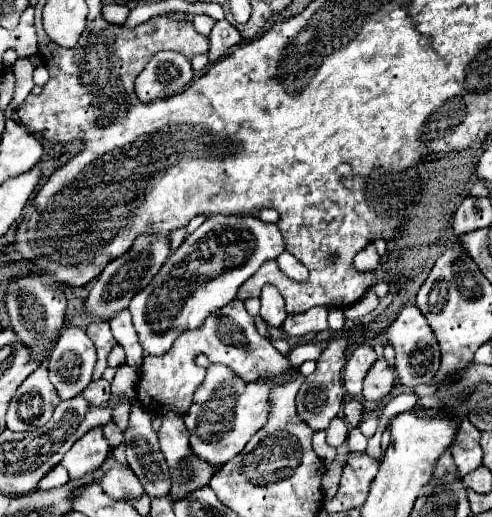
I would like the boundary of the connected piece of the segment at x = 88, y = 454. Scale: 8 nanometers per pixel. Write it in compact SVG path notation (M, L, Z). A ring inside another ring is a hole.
M94 427L72 445L72 449L62 459L62 465L68 469L70 479L78 479L90 471L96 471L108 453L110 447L102 435L102 427Z

